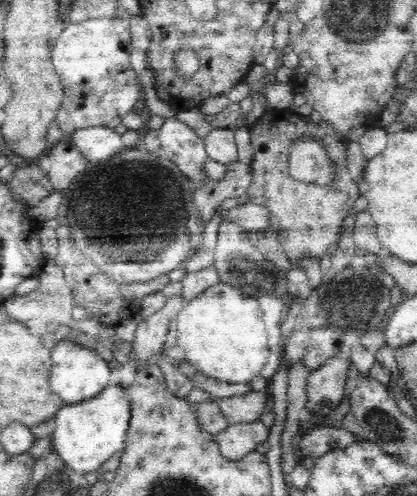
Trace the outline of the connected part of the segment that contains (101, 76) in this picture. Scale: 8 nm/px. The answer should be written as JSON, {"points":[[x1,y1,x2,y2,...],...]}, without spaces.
{"points":[[134,16,66,22,50,52,50,61,64,90,55,120,65,137,87,127,113,129,121,124,126,114,139,106,142,87,129,60,132,53,131,17]]}

